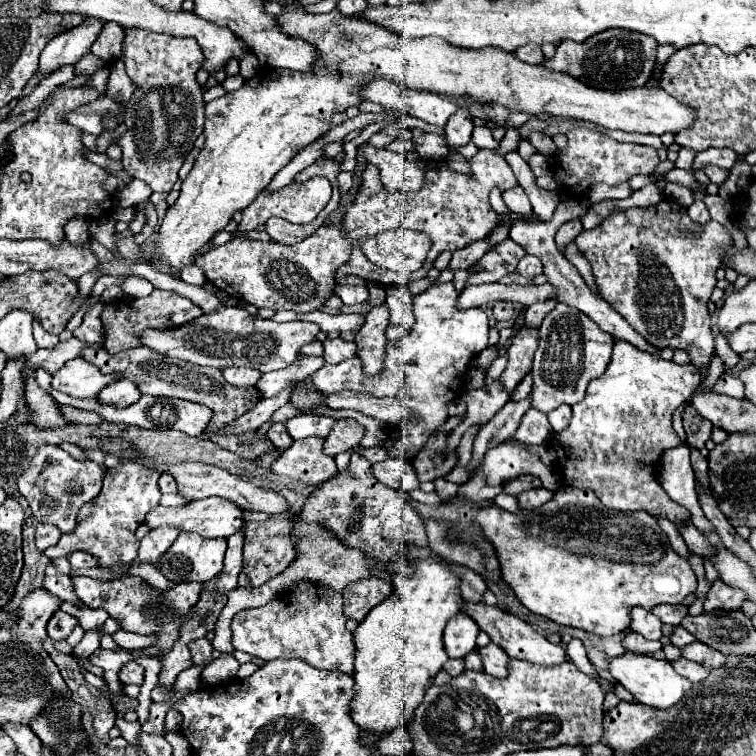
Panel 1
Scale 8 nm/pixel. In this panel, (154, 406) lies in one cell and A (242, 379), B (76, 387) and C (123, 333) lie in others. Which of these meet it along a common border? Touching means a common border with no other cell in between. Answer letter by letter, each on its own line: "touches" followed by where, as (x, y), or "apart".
A: apart
B: touches (64, 392)
C: apart

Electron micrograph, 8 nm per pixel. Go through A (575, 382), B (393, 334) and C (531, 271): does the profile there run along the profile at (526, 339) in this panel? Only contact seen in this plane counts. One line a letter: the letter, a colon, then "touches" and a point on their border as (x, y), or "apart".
A: touches (535, 350)
B: apart
C: apart

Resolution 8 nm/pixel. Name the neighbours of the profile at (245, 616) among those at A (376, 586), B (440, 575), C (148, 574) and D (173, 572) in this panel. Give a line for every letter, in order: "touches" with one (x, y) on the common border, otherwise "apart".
A: touches (342, 607)
B: touches (354, 653)
C: apart
D: apart

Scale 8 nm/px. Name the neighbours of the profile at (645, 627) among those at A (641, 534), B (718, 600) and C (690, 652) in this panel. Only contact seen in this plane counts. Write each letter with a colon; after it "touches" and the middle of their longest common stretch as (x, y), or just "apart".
A: touches (633, 608)
B: apart
C: apart

